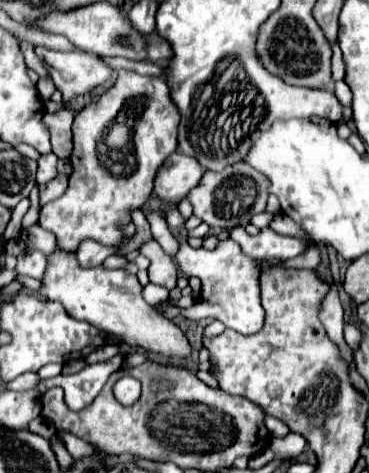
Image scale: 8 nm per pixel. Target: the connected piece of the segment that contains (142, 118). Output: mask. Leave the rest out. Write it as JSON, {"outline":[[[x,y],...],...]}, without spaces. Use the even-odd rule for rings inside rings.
{"outline":[[[120,70],[116,84],[98,100],[82,108],[72,124],[72,174],[68,190],[42,206],[40,226],[54,232],[58,248],[76,252],[80,242],[94,240],[104,246],[120,246],[124,242],[122,228],[132,222],[130,212],[140,210],[152,194],[152,182],[162,162],[176,150],[180,114],[170,100],[170,88],[164,78],[142,76],[138,72]],[[126,104],[138,104],[138,120],[132,138],[122,148],[108,148],[104,134],[114,124]]]}

